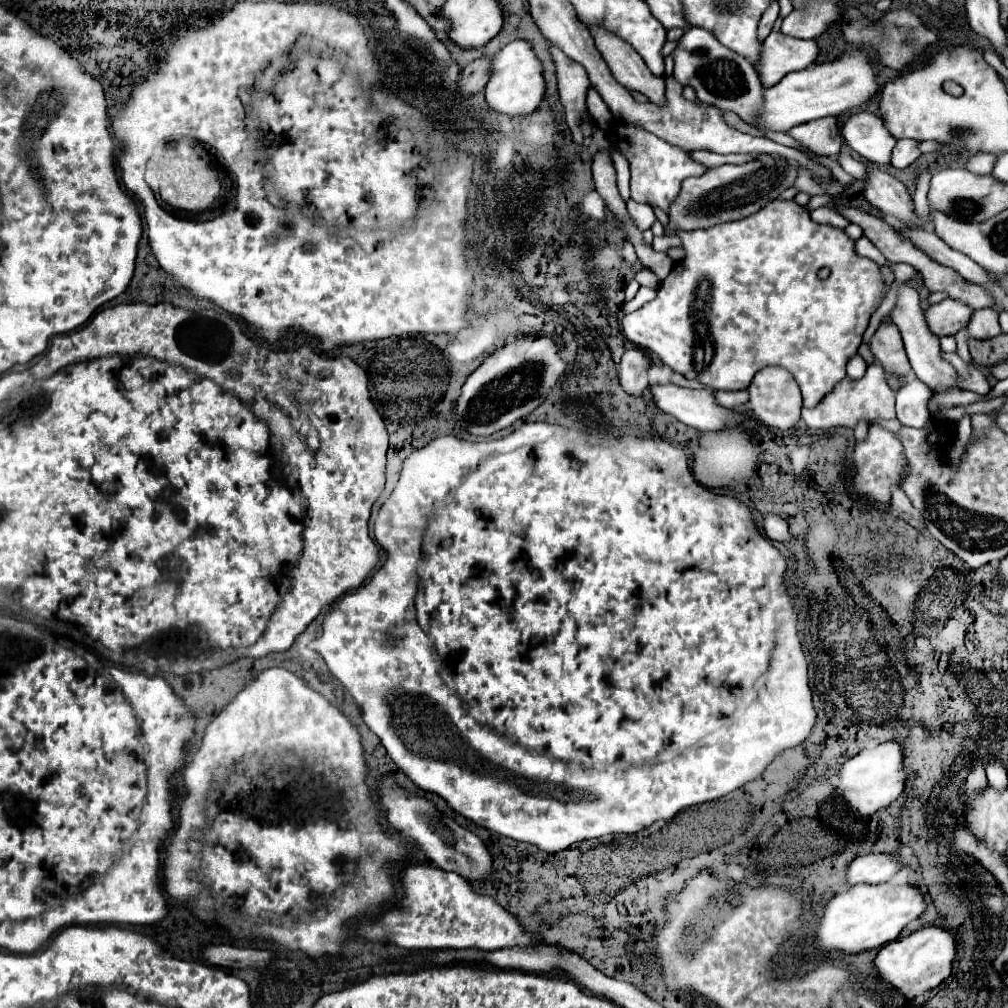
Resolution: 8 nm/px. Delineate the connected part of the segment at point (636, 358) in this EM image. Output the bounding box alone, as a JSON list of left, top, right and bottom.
[619,349,649,395]

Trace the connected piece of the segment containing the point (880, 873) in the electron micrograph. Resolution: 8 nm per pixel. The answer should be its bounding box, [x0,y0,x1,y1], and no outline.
[845,853,901,887]

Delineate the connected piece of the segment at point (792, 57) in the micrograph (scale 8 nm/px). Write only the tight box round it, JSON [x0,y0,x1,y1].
[755,31,819,87]

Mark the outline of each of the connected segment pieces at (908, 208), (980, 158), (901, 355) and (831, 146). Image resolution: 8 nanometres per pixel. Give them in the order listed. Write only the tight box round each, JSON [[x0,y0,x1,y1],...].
[[863,163,919,225],[965,153,995,175],[869,321,913,379],[787,117,841,157]]

